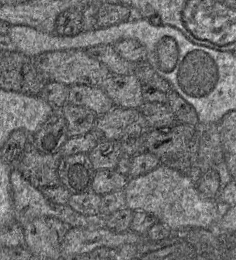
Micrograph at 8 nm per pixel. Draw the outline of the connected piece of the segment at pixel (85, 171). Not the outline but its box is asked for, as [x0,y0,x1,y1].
[58,154,94,195]

